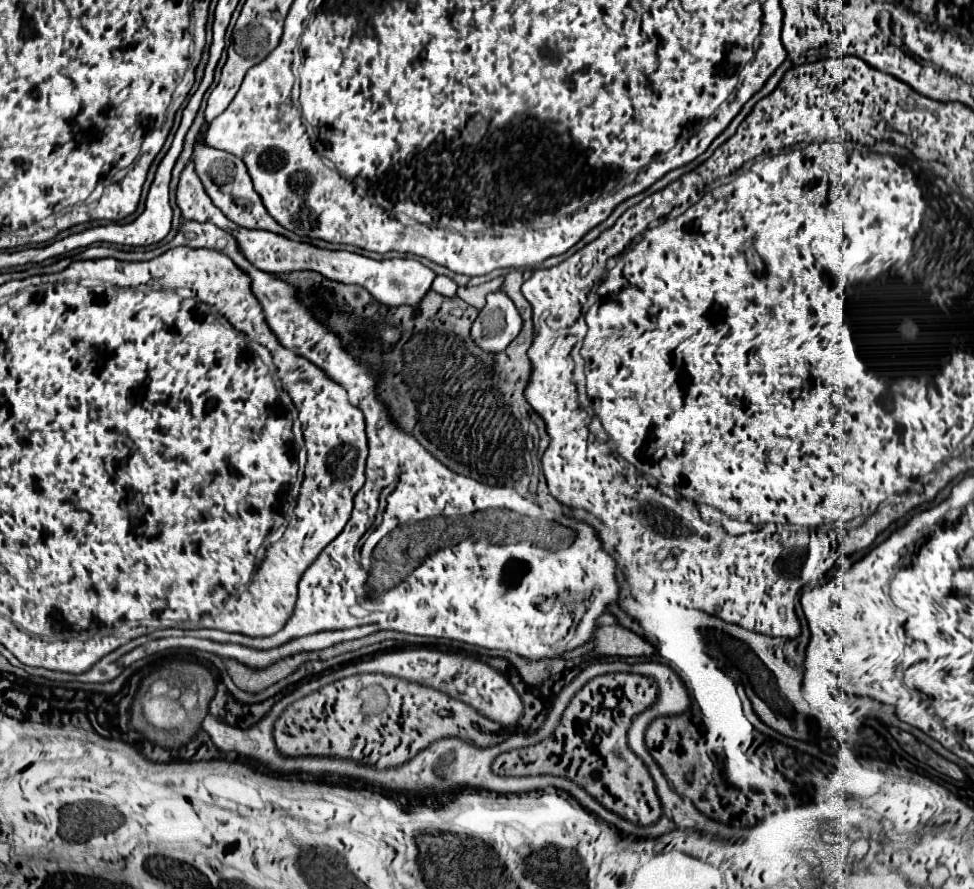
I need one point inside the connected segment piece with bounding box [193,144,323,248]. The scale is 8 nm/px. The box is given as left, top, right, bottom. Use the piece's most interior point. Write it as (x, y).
(224, 176)

